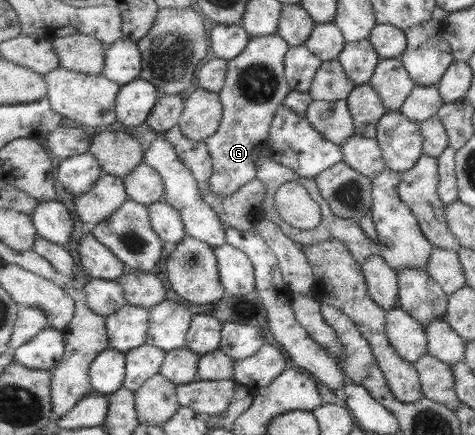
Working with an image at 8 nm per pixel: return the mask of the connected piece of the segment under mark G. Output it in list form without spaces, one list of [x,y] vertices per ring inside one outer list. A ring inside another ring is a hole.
[[[262,35],[252,38],[247,48],[237,58],[229,60],[225,86],[219,93],[223,103],[223,118],[216,134],[208,141],[210,155],[213,156],[211,190],[218,195],[230,197],[257,177],[257,165],[263,157],[270,156],[267,140],[278,108],[292,91],[285,74],[285,57],[289,43],[280,35]]]

